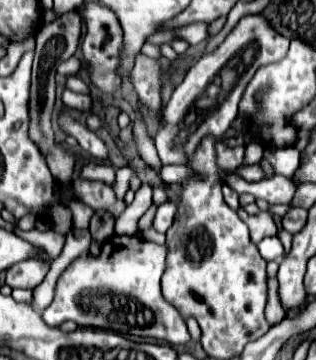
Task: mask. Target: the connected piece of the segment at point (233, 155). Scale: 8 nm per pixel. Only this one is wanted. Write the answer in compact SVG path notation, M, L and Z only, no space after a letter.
M217 142L217 150L219 150L219 168L223 172L233 172L241 166L243 160L243 148L223 148L221 142Z

